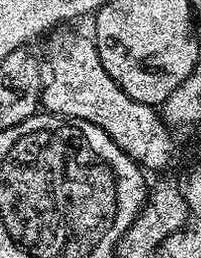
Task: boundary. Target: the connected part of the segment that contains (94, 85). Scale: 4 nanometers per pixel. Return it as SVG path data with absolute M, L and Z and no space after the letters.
M56 33L48 38L49 49L53 52L53 85L46 84L41 90L40 104L44 112L67 117L74 122L95 123L107 131L113 142L142 170L167 168L173 161L173 137L162 114L154 106L131 99L131 95L120 89L115 79L107 75L97 46L88 36Z

